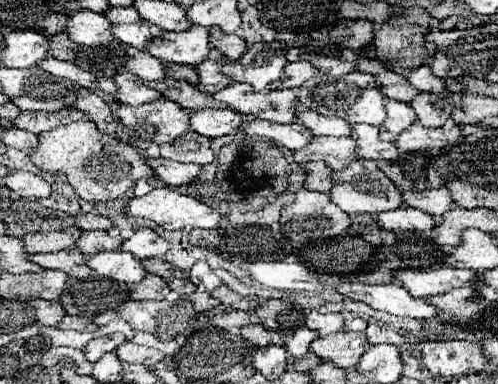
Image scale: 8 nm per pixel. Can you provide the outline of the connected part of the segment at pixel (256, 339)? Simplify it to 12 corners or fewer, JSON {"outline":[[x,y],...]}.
{"outline":[[247,324],[241,336],[253,346],[283,344],[279,332],[269,332],[261,324]]}

